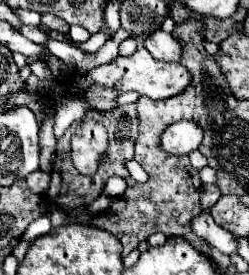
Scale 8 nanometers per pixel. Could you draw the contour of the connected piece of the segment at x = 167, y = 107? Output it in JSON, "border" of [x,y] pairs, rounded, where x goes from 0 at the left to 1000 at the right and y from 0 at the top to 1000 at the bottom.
{"border":[[[763,313],[747,338],[723,338],[667,364],[602,360],[566,349],[546,371],[562,476],[546,505],[538,567],[546,585],[578,607],[594,629],[594,658],[578,673],[514,680],[498,709],[450,716],[450,753],[418,775],[402,775],[361,818],[386,818],[434,847],[450,847],[490,884],[490,927],[514,927],[554,898],[562,876],[594,869],[602,847],[651,840],[667,862],[731,855],[747,862],[787,905],[835,927],[843,898],[763,833],[763,796],[787,789],[787,775],[811,775],[803,760],[803,695],[811,658],[787,615],[771,615],[755,571],[707,571],[675,564],[643,542],[643,491],[659,469],[707,440],[771,433],[779,418],[787,335]]]}

